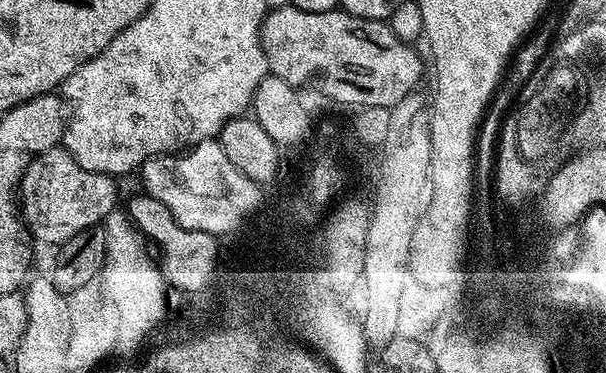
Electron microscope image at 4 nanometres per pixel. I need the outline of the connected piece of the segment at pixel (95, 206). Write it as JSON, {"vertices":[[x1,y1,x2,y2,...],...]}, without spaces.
{"vertices":[[62,147,40,153,24,170,17,186,17,204,28,234,36,242,58,247,77,231,106,222,107,216,117,209,111,181,114,180,108,174,82,169]]}

